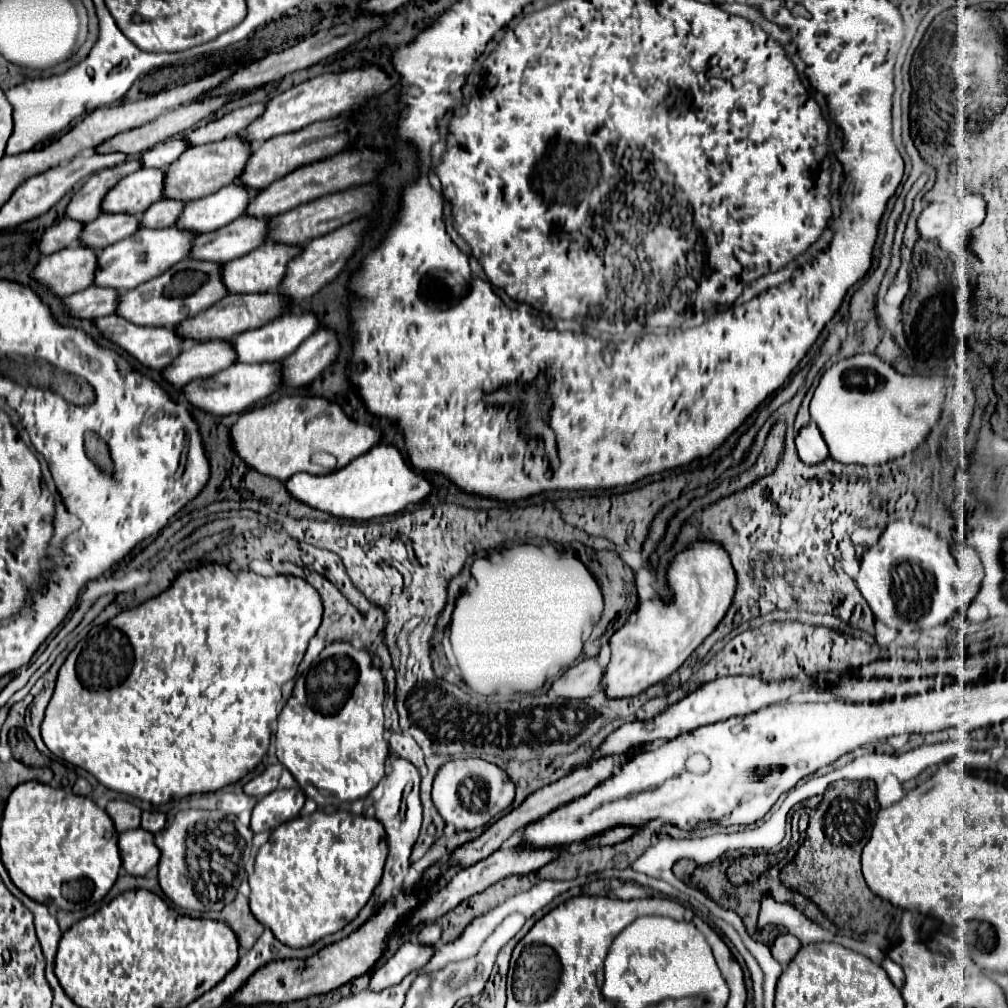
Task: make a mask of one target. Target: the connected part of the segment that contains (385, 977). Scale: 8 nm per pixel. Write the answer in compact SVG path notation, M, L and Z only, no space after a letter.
M403 943L397 953L383 965L379 967L371 981L369 981L369 989L373 991L383 991L385 987L393 987L399 985L403 981L403 977L415 969L421 969L427 963L427 957L431 957L433 947L425 947L425 945L415 945L415 943Z

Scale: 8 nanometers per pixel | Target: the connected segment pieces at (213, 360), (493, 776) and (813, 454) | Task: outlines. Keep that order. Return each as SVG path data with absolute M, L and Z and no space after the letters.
M187 341L181 355L165 369L165 379L183 387L195 379L207 379L237 363L233 341Z
M457 759L445 763L433 781L433 805L445 823L455 825L455 829L471 831L485 827L497 813L507 809L515 797L515 783L497 765L483 759Z
M813 421L801 427L801 431L795 437L795 445L801 461L807 461L809 465L813 465L815 461L823 461L823 457L829 457L827 445Z

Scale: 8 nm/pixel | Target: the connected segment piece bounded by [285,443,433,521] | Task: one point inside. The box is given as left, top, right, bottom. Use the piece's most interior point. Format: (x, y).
(381, 483)

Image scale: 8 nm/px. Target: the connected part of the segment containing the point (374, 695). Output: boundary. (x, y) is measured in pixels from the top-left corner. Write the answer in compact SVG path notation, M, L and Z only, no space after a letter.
M343 641L337 645L327 645L321 651L311 669L305 673L305 683L303 677L297 679L293 695L283 705L277 719L277 759L291 771L305 795L317 805L333 803L337 807L341 803L365 797L385 777L387 741L383 739L383 699L385 681L381 671L371 663L371 657L365 651L357 651L351 643Z

